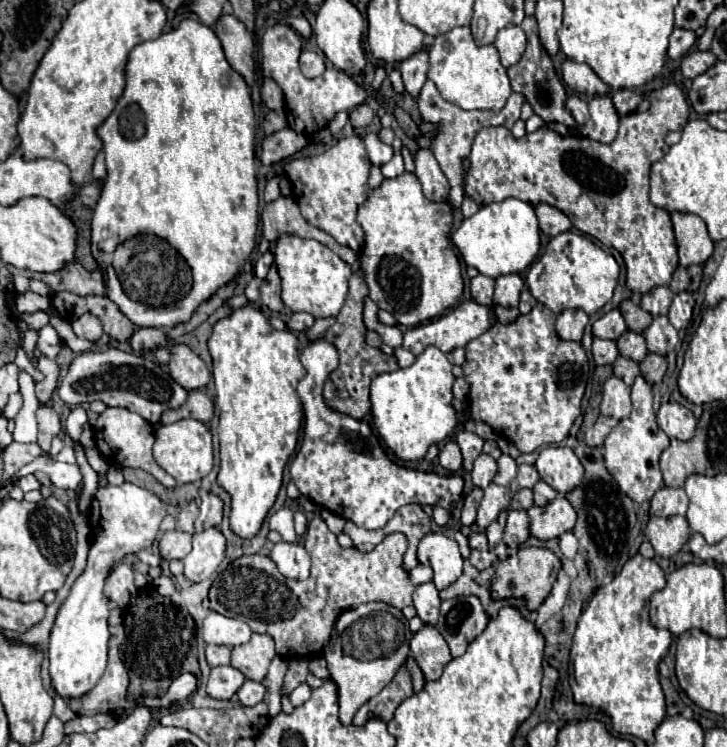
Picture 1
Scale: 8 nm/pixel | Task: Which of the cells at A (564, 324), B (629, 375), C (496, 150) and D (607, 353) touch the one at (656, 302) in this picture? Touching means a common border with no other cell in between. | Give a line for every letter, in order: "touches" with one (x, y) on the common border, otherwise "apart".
A: apart
B: apart
C: touches (653, 288)
D: apart

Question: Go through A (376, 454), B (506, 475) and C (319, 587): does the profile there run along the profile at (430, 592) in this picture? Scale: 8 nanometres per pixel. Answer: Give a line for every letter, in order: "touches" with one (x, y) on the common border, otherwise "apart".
A: apart
B: apart
C: touches (412, 595)

